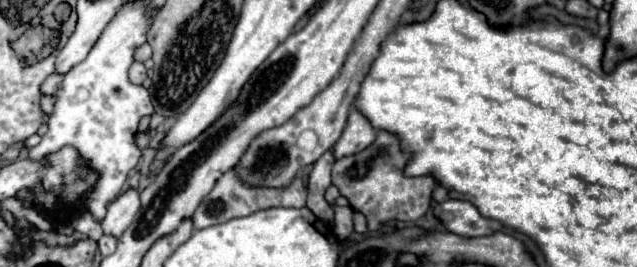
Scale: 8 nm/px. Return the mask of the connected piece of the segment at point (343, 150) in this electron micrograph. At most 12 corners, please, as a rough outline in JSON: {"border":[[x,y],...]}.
{"border":[[351,110],[333,156],[359,154],[377,134]]}

